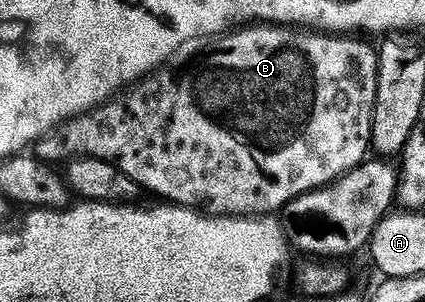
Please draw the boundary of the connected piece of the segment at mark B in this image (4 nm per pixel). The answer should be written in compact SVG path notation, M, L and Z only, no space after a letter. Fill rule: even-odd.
M263 23L261 25L247 25L241 29L235 29L221 36L221 38L217 40L217 43L218 48L216 48L215 51L208 52L191 71L186 71L183 75L173 75L170 69L159 70L157 73L147 75L145 79L140 79L137 83L125 88L121 93L115 95L113 99L103 103L100 107L94 108L93 111L85 115L79 115L77 119L70 119L68 122L63 123L61 127L51 131L49 135L45 135L44 138L33 144L33 154L41 159L43 163L49 163L51 165L58 165L58 162L61 164L63 161L69 160L72 153L78 157L89 157L91 159L99 159L100 161L108 161L112 165L116 165L116 169L120 169L120 173L124 173L129 179L140 184L143 192L150 194L151 191L152 194L159 195L159 197L162 198L159 200L165 201L167 204L197 209L211 215L236 215L239 217L268 217L273 213L278 213L274 211L280 210L281 212L283 209L286 209L294 199L298 199L311 191L316 191L318 188L324 188L329 184L337 183L342 176L348 175L350 171L355 170L358 166L367 161L372 151L370 134L372 133L373 113L374 106L376 105L379 58L379 52L376 50L375 44L370 44L373 42L367 41L362 37L339 37L337 34L323 33L317 29L307 29L293 25L279 25L277 23Z

